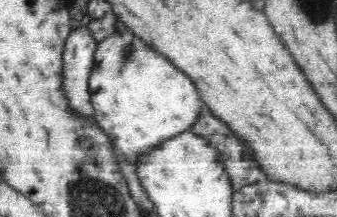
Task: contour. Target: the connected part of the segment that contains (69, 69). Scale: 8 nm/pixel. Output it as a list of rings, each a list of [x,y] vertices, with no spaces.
[[[86,26],[71,31],[63,50],[62,89],[66,91],[68,104],[74,114],[82,115],[83,119],[93,119],[93,123],[96,123],[96,116],[93,115],[89,79],[97,46],[98,41]]]

